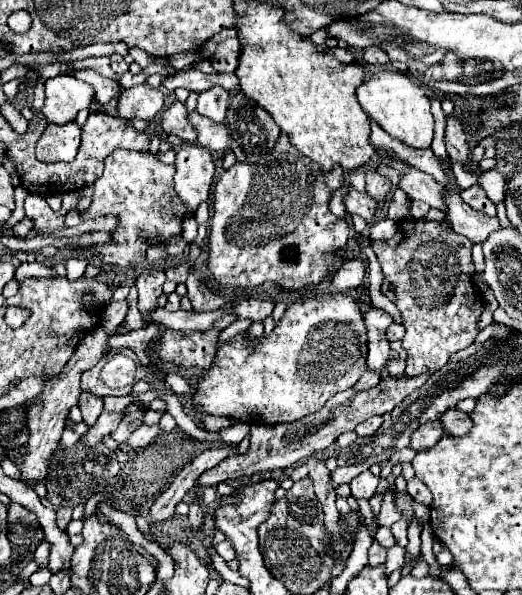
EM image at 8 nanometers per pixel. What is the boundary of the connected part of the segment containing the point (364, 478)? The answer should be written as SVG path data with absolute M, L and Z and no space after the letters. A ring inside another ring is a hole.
M367 470L367 472L359 474L357 478L353 478L349 486L351 486L353 498L357 498L357 500L359 500L359 498L369 500L369 498L375 494L377 484L379 484L379 478L377 478L377 476L373 476L373 474Z

